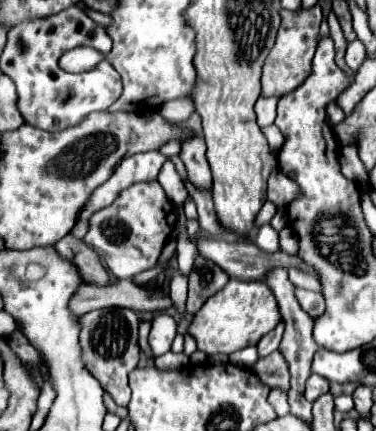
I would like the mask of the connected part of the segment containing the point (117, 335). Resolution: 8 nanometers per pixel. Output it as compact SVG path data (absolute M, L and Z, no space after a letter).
M101 308L81 316L83 332L83 360L87 360L87 370L101 382L103 390L107 390L117 406L127 406L131 398L131 390L127 386L127 374L137 366L141 358L139 348L139 318L129 308Z

